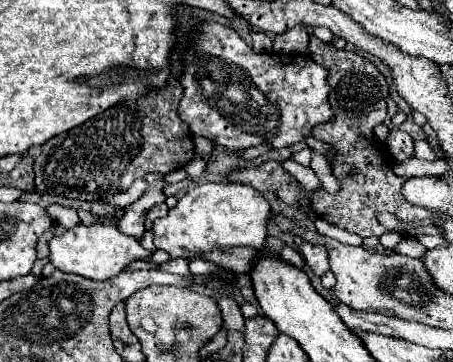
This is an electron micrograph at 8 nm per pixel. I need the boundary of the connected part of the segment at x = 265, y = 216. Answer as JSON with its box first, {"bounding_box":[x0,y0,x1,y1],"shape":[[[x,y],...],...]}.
{"bounding_box":[153,184,271,258],"shape":[[[201,184],[187,190],[175,208],[165,218],[153,222],[155,246],[169,252],[173,258],[197,258],[201,252],[227,246],[261,248],[271,222],[271,206],[267,198],[245,184]]]}

